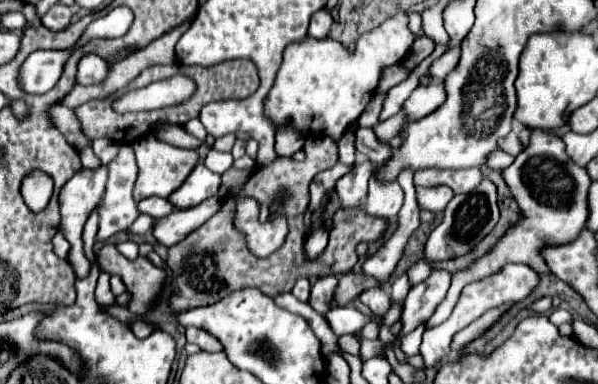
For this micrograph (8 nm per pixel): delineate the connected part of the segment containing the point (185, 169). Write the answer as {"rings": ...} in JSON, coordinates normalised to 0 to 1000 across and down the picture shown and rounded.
{"rings":[[[254,346],[231,362],[231,372],[224,372],[224,388],[227,388],[227,424],[231,424],[231,466],[224,482],[224,518],[227,523],[237,523],[254,508],[281,513],[288,497],[294,497],[308,477],[308,466],[318,456],[318,445],[331,424],[328,393],[291,383],[274,367],[264,367]]]}

